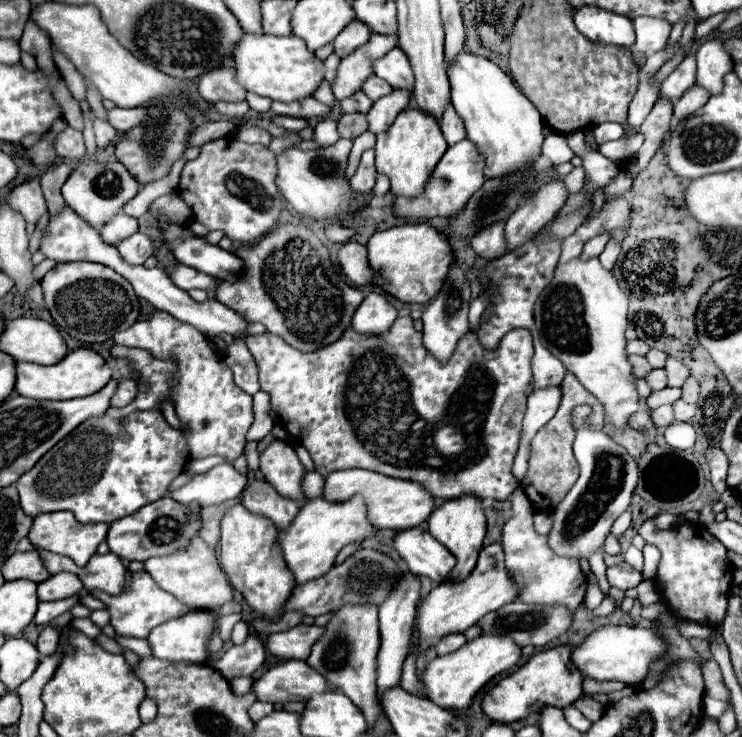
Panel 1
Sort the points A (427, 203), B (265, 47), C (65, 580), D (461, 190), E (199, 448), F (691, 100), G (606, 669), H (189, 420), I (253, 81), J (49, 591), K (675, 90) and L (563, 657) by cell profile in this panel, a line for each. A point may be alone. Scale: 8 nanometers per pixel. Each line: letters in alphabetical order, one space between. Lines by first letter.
A D
B I
C J
E H
F
G
K
L

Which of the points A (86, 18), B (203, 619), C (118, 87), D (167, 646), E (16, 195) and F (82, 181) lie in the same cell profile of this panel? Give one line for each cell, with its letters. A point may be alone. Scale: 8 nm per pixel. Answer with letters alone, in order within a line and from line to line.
A C
B D
E
F

